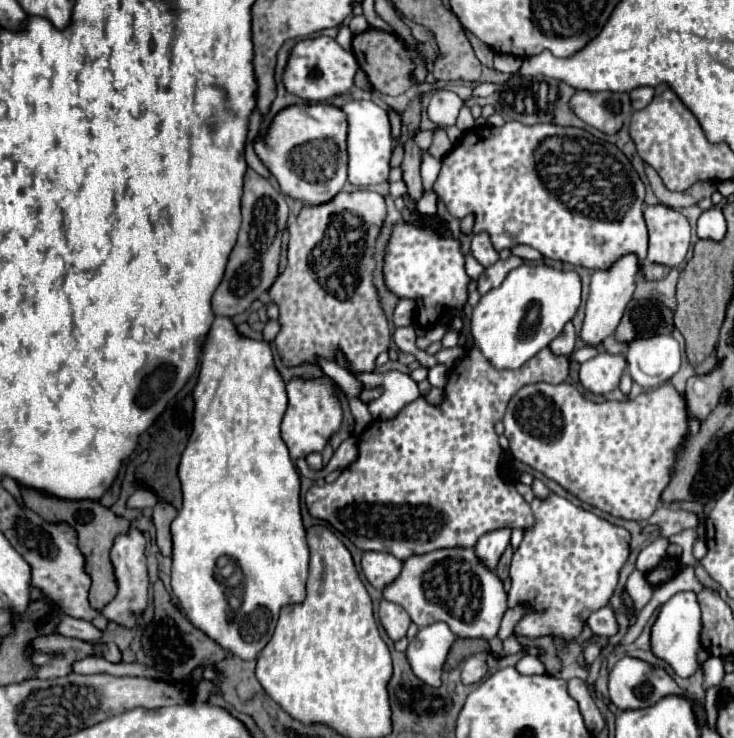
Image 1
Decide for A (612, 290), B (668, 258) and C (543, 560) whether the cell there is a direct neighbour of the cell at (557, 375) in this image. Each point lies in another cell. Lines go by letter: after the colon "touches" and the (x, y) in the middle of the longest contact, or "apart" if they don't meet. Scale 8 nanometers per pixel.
A: apart
B: apart
C: touches (533, 517)

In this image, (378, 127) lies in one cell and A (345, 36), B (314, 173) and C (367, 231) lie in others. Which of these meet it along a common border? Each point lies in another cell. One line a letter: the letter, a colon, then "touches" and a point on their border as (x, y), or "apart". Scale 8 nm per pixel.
A: apart
B: touches (345, 143)
C: touches (361, 187)

